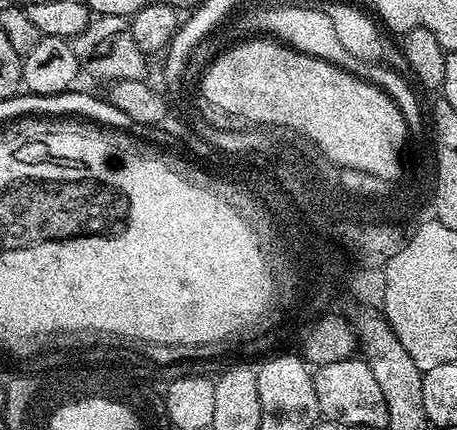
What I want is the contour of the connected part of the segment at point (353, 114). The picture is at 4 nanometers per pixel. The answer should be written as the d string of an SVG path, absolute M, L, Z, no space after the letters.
M241 40L244 40L241 44L233 43L225 48L198 81L198 87L214 107L224 112L237 112L242 119L253 120L256 126L292 129L312 141L319 152L328 152L328 156L344 160L344 164L356 164L356 168L368 168L368 172L380 172L380 176L396 176L396 148L400 148L400 136L410 136L410 129L398 106L378 90L378 86L366 82L357 73L342 70L322 58L302 54L278 40Z

